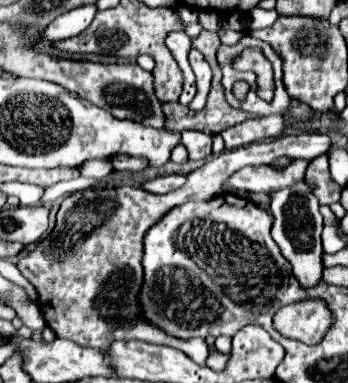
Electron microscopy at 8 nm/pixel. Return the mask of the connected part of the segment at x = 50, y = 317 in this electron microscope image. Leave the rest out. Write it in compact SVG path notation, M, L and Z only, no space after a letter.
M298 133L232 149L192 171L184 187L166 195L156 195L132 185L72 193L58 209L54 231L44 237L28 257L18 261L18 269L38 291L38 307L44 313L46 325L54 329L56 337L70 339L84 347L104 349L110 341L148 341L180 349L192 361L204 365L208 347L202 337L180 341L140 317L138 295L144 279L144 233L160 221L168 209L184 201L208 201L220 195L222 183L246 165L270 165L278 157L314 159L326 153L330 145L332 139L324 133Z

